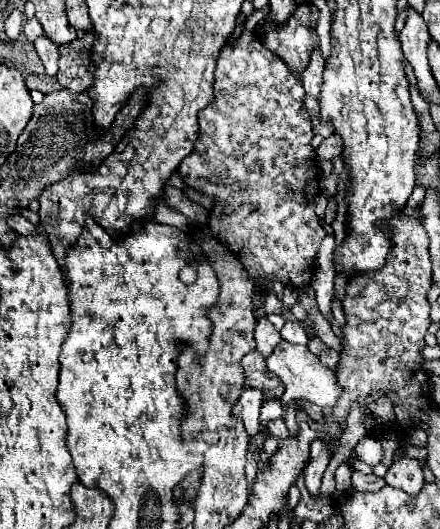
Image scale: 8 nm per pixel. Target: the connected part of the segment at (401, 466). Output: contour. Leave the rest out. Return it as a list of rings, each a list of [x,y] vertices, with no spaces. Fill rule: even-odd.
[[[401,454],[395,464],[387,470],[385,480],[393,488],[401,488],[407,494],[417,494],[423,486],[423,470],[417,458],[409,458],[407,454]]]

